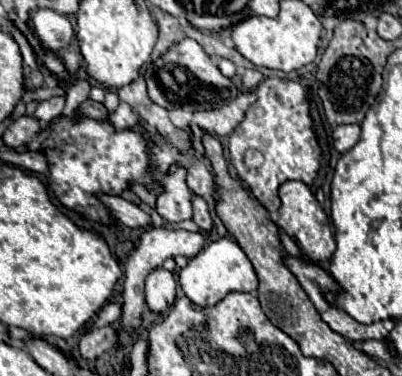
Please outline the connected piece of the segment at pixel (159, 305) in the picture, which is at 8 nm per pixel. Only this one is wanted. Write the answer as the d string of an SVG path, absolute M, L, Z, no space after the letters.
M156 269L146 279L146 303L152 313L164 313L176 299L176 279L166 269Z

